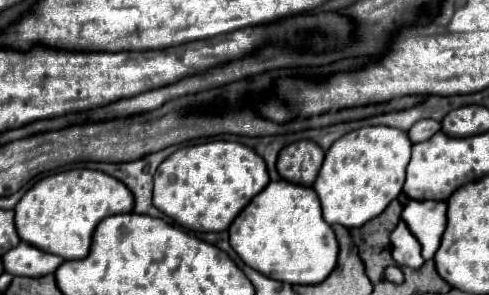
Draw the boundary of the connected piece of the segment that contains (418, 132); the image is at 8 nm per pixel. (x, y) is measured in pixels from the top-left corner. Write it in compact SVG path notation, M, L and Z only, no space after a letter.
M418 120L418 122L408 130L408 136L410 136L410 140L416 144L416 142L428 140L428 138L434 136L438 130L440 130L440 122L436 122L436 120Z

